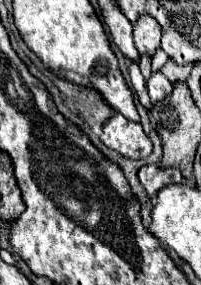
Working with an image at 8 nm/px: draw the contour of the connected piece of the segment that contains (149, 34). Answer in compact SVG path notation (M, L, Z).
M140 16L134 24L134 44L140 56L154 56L160 50L160 28L152 16Z

